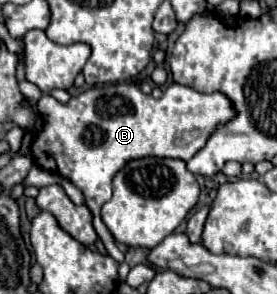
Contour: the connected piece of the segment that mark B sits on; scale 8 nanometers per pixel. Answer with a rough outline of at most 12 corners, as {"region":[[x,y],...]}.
{"region":[[103,84],[49,94],[31,142],[39,168],[83,192],[93,228],[133,158],[187,162],[235,116],[221,92],[171,84],[159,100]]}

